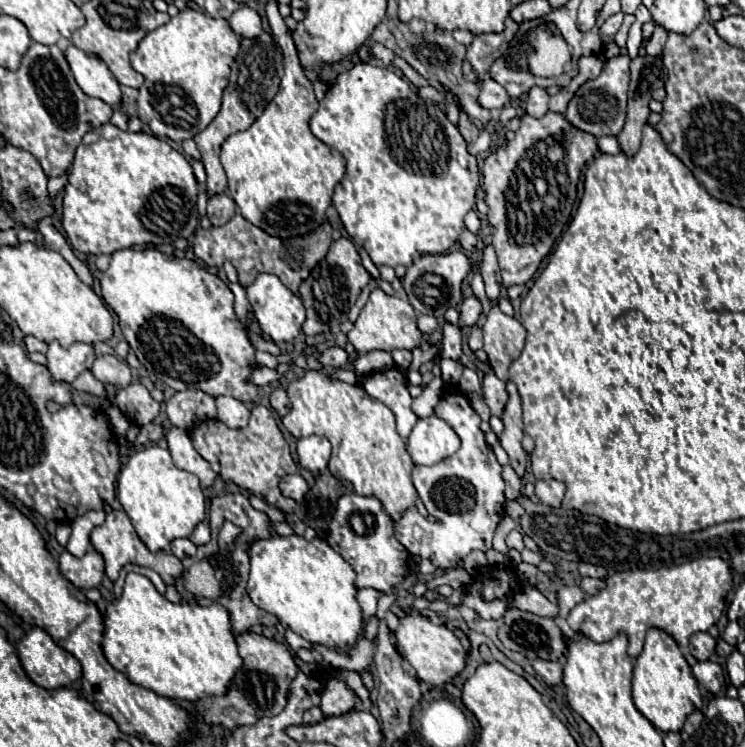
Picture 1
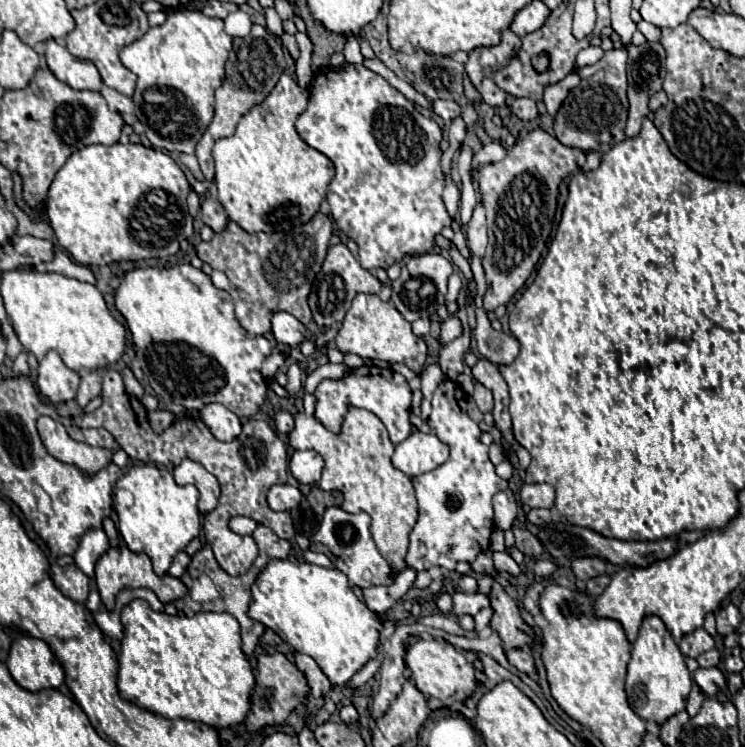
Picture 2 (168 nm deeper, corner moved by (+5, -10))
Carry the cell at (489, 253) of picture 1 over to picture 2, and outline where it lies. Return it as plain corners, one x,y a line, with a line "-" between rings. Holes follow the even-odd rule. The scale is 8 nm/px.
477,205
473,211
473,219
469,221
469,231
467,231
467,247
473,255
485,257
485,247
487,247
487,231
485,231
485,211
483,205

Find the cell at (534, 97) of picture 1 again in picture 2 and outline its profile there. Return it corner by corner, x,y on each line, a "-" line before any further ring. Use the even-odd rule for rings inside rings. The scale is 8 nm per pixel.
515,99
511,103
511,111
521,119
521,121
535,121
539,117
537,105
533,99

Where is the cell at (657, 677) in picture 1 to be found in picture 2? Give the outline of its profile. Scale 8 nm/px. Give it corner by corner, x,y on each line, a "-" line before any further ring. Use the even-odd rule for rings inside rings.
645,617
637,641
633,643
631,661
627,667
625,691
631,709
641,719
663,725
667,719
671,719
671,715
677,715
679,711
685,709
691,687
693,687
691,673
687,671
685,657
681,655
671,633
667,631
667,627
659,617

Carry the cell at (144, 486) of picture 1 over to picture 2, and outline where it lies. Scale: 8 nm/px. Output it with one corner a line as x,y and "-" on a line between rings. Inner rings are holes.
133,465
117,481
113,507
119,517
119,535
131,551
149,555
157,575
165,575
171,559
199,535
201,519
197,497
199,493
193,485
177,485
173,475
157,465

